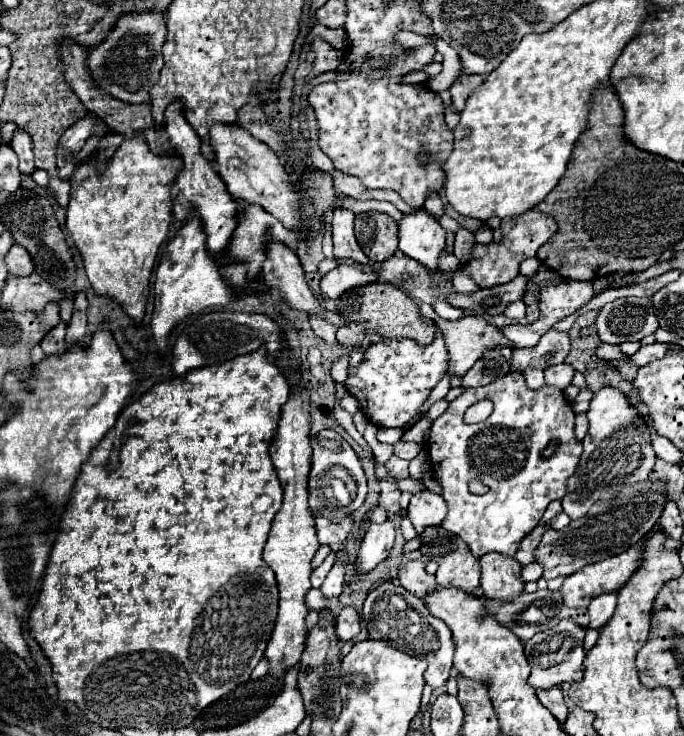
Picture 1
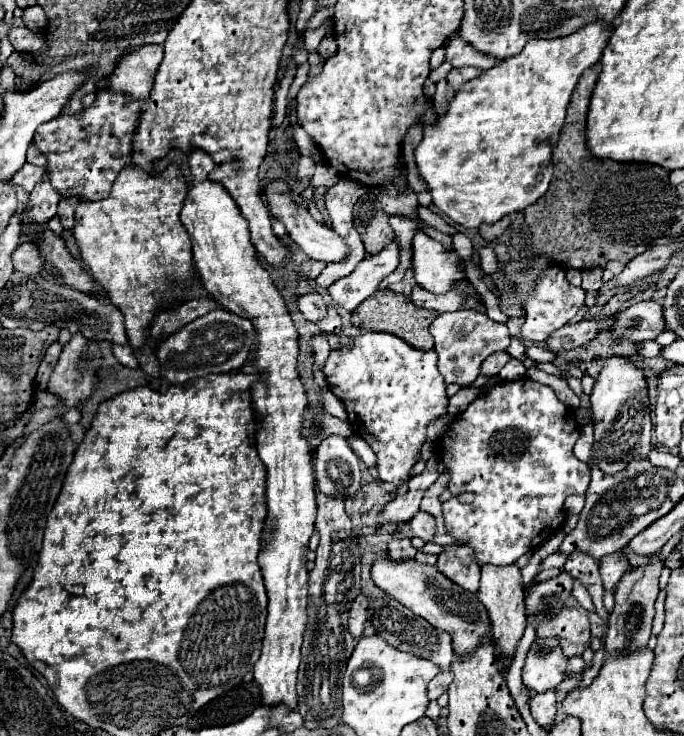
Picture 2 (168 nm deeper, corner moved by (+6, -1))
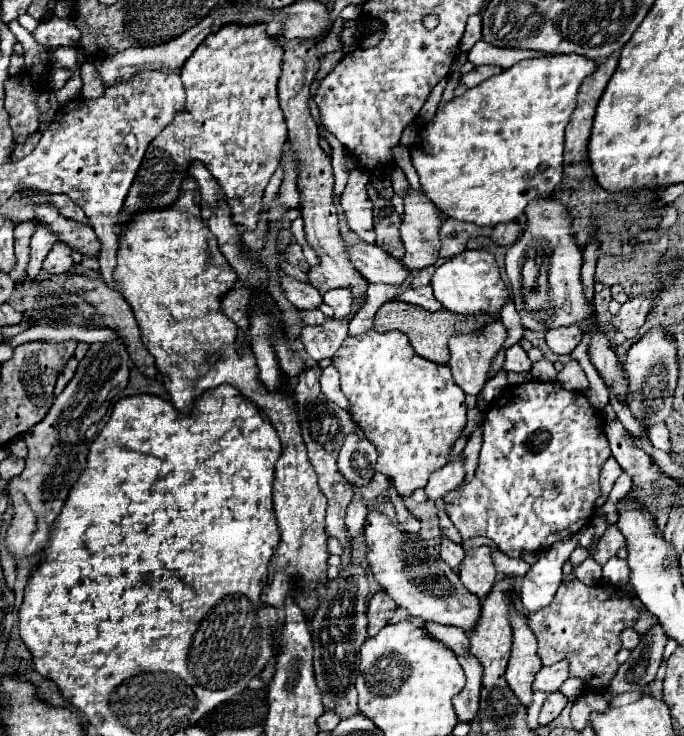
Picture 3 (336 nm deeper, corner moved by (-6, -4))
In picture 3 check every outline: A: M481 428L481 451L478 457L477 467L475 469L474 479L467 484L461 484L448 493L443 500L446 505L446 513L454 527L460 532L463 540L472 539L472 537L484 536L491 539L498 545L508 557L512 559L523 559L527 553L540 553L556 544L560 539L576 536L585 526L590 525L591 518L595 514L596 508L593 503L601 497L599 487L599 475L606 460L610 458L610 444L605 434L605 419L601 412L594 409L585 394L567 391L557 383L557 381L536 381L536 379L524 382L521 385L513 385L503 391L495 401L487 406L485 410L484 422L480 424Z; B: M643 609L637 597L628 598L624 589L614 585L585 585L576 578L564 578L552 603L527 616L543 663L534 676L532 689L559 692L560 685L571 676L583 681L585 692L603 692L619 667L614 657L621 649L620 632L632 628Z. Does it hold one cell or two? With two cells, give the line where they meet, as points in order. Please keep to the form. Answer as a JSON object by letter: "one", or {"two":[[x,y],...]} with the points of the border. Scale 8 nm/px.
{"A":"one","B":{"two":[[543,666],[565,659],[569,665],[570,675]]}}

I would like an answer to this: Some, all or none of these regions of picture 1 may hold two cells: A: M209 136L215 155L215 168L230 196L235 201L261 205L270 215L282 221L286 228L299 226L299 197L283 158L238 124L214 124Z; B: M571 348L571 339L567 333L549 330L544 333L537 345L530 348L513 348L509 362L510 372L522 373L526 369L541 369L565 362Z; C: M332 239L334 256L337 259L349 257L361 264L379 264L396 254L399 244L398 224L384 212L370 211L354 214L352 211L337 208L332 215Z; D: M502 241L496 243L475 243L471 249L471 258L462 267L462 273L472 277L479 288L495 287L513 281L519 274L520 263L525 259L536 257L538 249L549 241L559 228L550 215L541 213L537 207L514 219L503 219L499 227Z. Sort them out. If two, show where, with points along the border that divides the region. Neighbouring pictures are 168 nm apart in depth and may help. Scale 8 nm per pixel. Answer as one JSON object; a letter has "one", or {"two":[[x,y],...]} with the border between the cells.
{"A":"one","B":"one","C":{"two":[[355,214],[353,221],[355,239],[370,262]]},"D":"one"}

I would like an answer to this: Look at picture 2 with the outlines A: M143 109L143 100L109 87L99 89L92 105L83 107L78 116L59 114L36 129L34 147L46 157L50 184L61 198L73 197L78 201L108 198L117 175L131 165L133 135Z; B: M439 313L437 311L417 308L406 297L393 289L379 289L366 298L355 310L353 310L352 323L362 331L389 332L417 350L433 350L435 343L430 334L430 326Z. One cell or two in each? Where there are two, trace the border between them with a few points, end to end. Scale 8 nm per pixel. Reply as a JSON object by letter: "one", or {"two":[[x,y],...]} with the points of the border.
{"A":"one","B":"one"}

